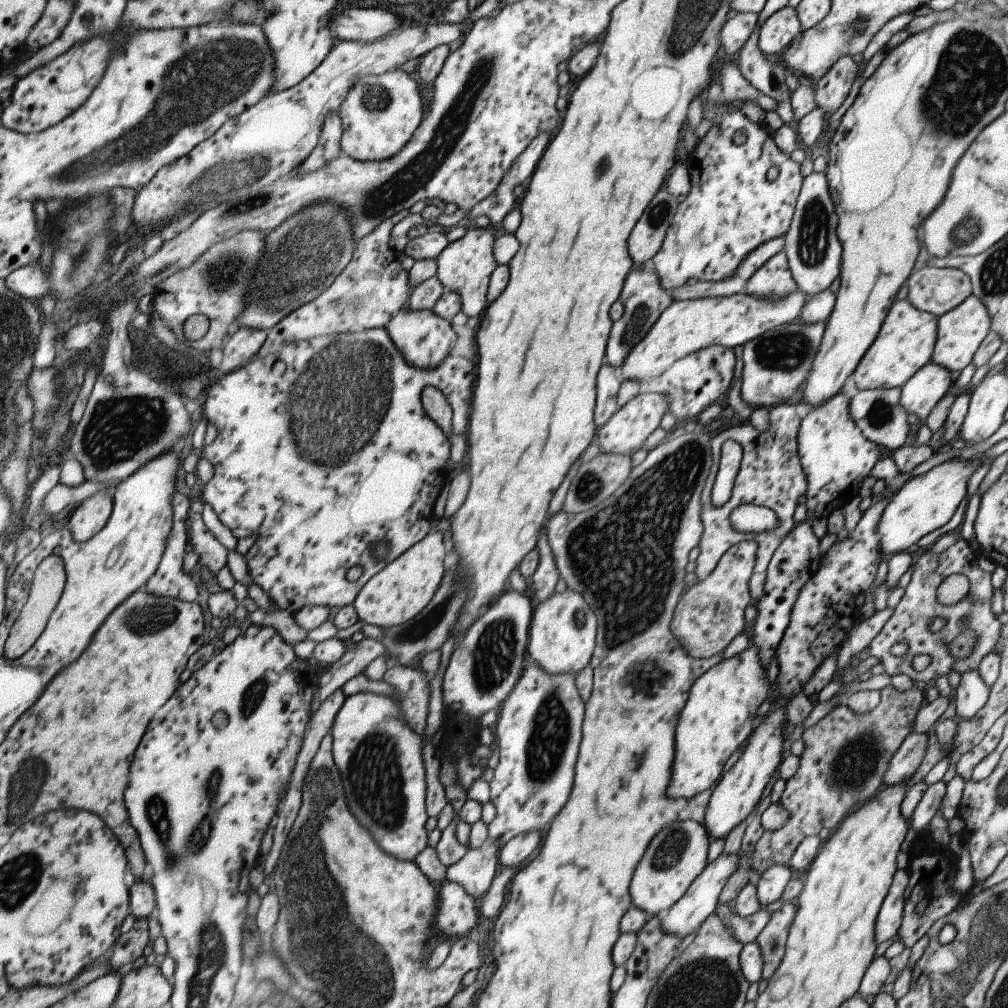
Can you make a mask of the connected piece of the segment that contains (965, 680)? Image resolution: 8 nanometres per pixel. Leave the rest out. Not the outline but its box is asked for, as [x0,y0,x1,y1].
[950,669,989,720]

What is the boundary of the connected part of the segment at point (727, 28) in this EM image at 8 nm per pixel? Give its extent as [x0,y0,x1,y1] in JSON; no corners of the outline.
[719,12,757,54]

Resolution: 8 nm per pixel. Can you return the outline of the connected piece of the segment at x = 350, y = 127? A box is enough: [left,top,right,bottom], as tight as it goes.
[339,69,425,161]

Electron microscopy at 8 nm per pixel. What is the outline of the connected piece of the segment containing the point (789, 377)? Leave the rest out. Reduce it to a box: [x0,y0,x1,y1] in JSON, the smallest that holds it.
[740,321,825,409]

